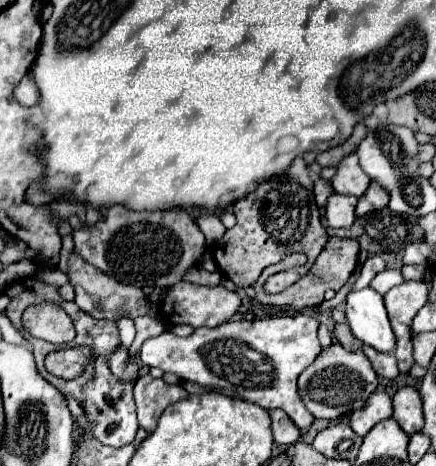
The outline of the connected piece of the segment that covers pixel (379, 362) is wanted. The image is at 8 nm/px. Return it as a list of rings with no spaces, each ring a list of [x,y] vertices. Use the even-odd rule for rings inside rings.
[[[363,347],[361,351],[367,355],[367,359],[371,361],[373,369],[375,369],[375,373],[379,377],[393,379],[393,377],[399,375],[399,371],[397,371],[397,359],[395,359],[393,353],[391,355],[385,355],[381,351],[373,351],[373,347]]]

